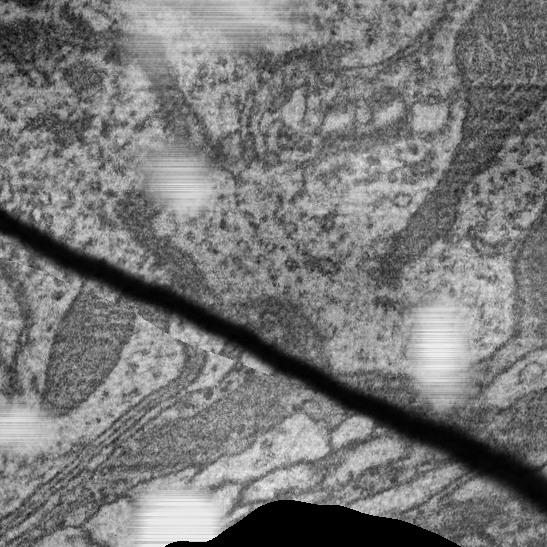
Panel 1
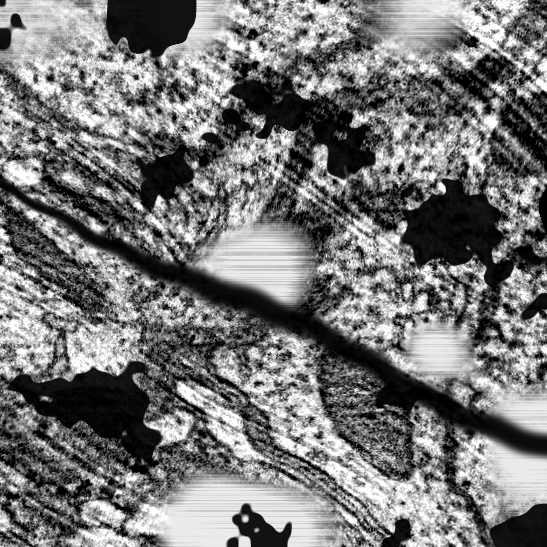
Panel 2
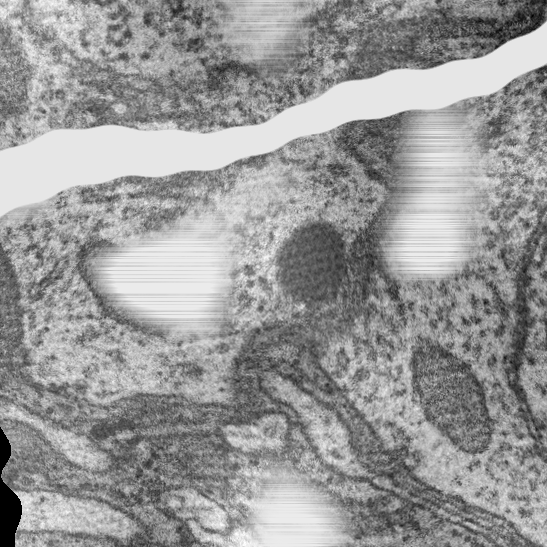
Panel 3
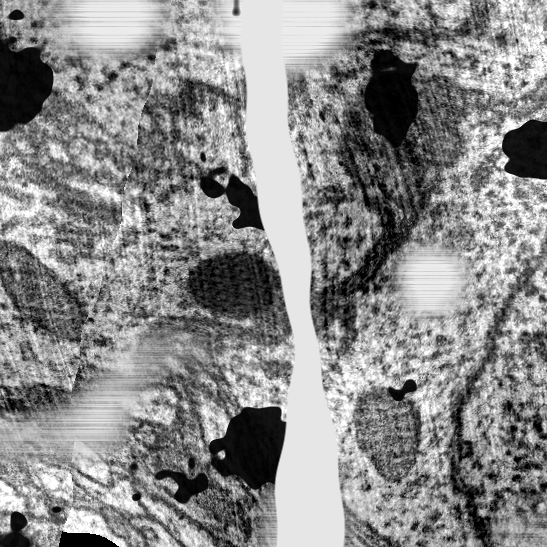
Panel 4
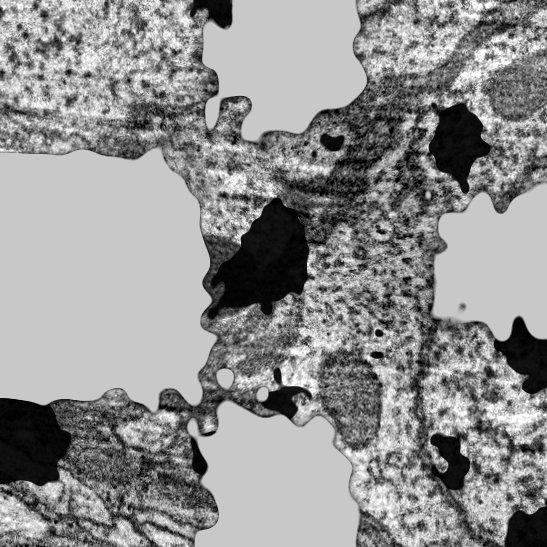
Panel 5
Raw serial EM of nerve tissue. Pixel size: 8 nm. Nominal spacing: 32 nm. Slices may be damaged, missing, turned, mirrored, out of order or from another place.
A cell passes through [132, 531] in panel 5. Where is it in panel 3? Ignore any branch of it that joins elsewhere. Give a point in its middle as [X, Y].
[243, 542]

